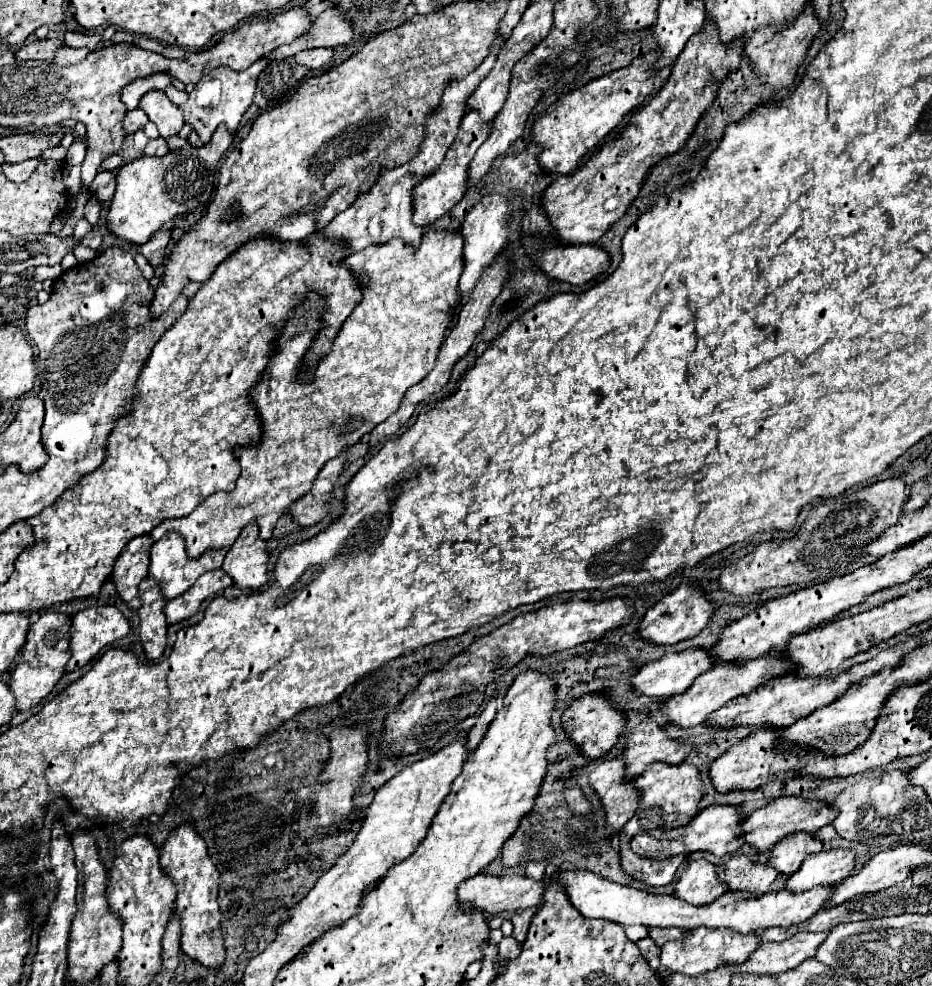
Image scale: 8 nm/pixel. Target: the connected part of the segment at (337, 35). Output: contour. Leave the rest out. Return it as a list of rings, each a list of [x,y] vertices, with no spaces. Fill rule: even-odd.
[[[332,8],[318,14],[312,20],[312,26],[300,38],[296,38],[292,44],[280,46],[274,52],[280,52],[280,58],[288,58],[308,48],[336,48],[348,42],[352,42],[352,28],[344,20],[344,12],[340,8]]]

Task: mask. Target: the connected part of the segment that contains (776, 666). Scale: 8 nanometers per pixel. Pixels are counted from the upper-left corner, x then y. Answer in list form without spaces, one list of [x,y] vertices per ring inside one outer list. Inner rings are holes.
[[[772,650],[770,654],[766,654],[766,656],[762,656],[762,658],[744,662],[742,666],[734,666],[734,664],[720,662],[720,664],[712,666],[708,672],[704,672],[702,676],[698,676],[698,678],[692,682],[692,686],[690,686],[684,694],[666,698],[666,700],[660,704],[662,716],[664,716],[664,720],[666,720],[668,724],[672,724],[672,726],[680,726],[680,728],[698,726],[698,724],[702,724],[712,712],[716,712],[718,708],[722,708],[722,706],[728,704],[730,700],[752,692],[754,688],[766,684],[768,680],[772,680],[772,678],[776,678],[776,676],[782,676],[788,668],[792,668],[792,662],[782,660],[776,650]]]

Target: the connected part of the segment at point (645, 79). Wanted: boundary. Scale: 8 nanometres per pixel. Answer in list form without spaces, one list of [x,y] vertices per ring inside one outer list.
[[[658,50],[642,54],[630,62],[630,66],[614,70],[602,78],[588,82],[586,86],[556,100],[536,122],[532,130],[532,142],[542,146],[540,166],[552,174],[572,174],[578,168],[580,158],[596,146],[606,134],[610,134],[626,114],[640,108],[648,96],[656,96],[672,72],[672,64],[654,70]]]

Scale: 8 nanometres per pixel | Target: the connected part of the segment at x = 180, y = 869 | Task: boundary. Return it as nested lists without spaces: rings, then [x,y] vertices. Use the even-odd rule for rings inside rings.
[[[182,824],[176,830],[172,830],[166,844],[162,846],[160,866],[172,878],[178,892],[174,912],[180,916],[180,928],[182,928],[180,950],[206,968],[220,968],[226,958],[224,940],[220,932],[222,916],[216,902],[220,874],[206,852],[206,844],[200,842],[198,838],[200,836],[196,836],[192,824]]]

